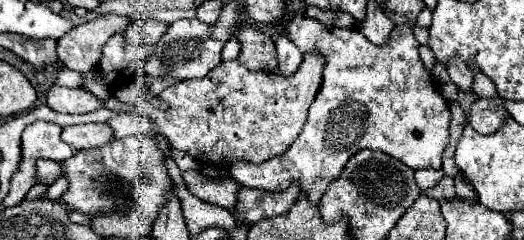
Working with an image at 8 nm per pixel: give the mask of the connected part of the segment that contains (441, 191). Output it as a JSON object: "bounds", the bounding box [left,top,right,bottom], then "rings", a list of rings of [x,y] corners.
{"bounds":[424,177,456,201],"rings":[[[444,177],[438,187],[432,191],[424,191],[428,197],[432,199],[438,199],[438,201],[448,201],[448,199],[454,199],[456,197],[456,191],[454,191],[454,179],[452,177]]]}

